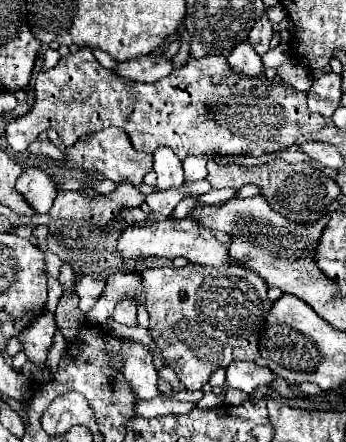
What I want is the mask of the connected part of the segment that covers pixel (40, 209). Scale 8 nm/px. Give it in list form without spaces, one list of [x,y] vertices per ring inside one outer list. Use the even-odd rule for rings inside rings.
[[[36,165],[24,169],[24,173],[16,181],[16,189],[40,215],[50,211],[56,197],[56,185],[52,183],[52,177]]]

